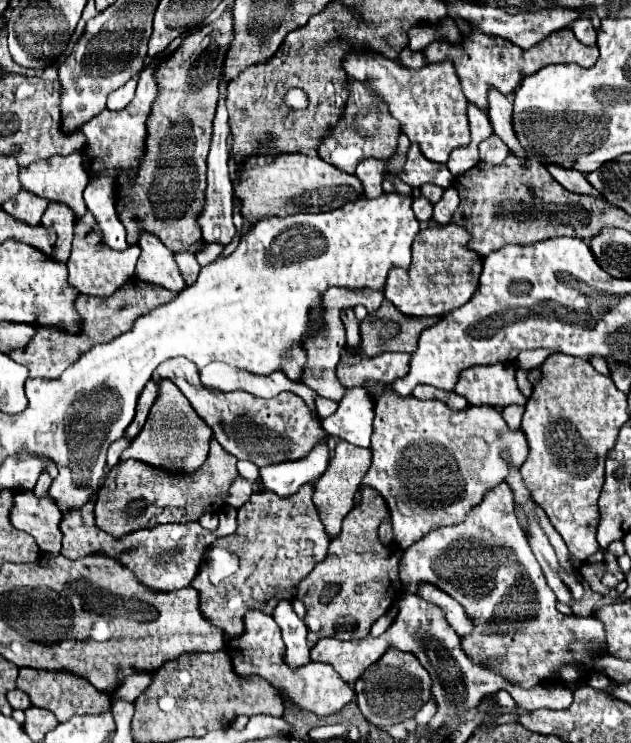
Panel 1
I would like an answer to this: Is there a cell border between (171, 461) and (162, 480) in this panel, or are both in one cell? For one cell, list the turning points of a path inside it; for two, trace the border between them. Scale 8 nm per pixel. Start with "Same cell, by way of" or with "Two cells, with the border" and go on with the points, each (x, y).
Two cells, with the border (119, 462), (135, 459), (154, 469), (166, 470), (168, 473), (192, 474), (206, 462), (209, 455), (210, 441), (213, 438)

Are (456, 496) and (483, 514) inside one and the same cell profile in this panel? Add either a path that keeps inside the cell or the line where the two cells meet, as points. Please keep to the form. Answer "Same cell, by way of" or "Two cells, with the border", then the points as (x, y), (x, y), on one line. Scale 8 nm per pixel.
Two cells, with the border (421, 538), (424, 538), (426, 533), (434, 529), (452, 526), (465, 521), (466, 515), (475, 506), (481, 505), (485, 494), (497, 484), (504, 482)

